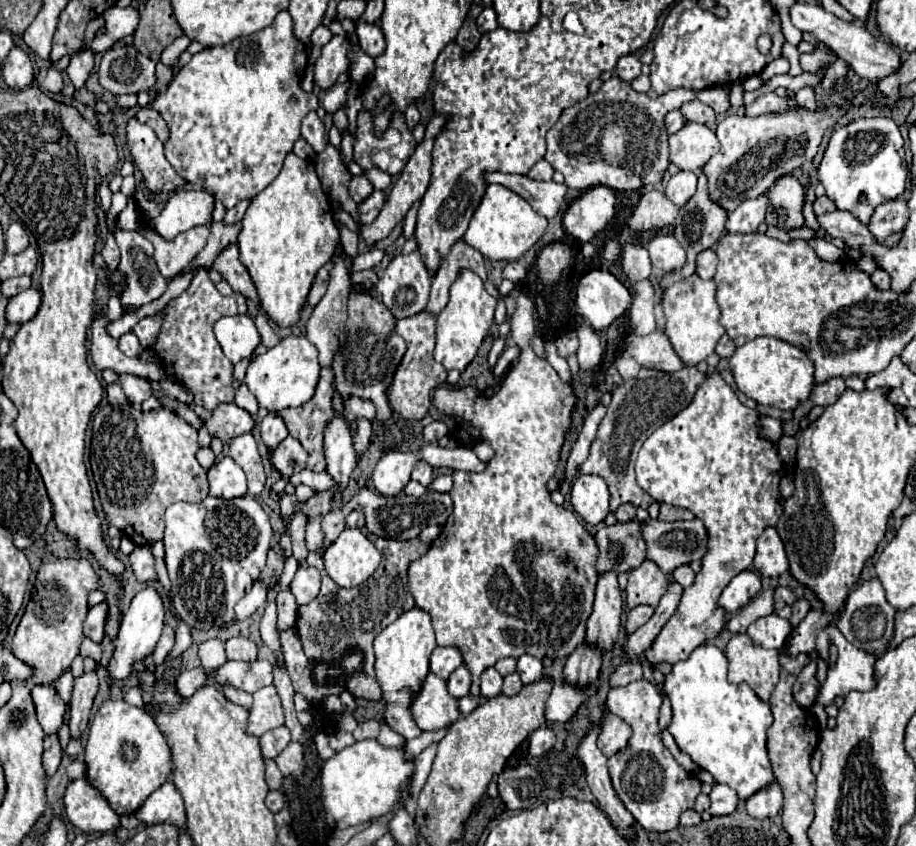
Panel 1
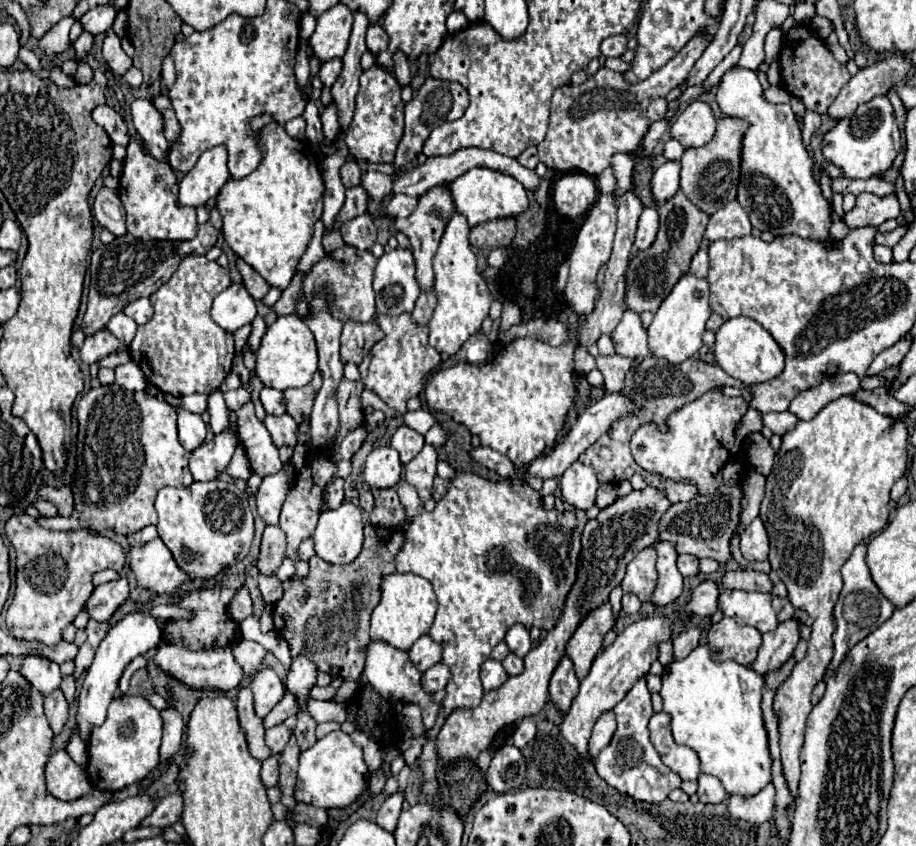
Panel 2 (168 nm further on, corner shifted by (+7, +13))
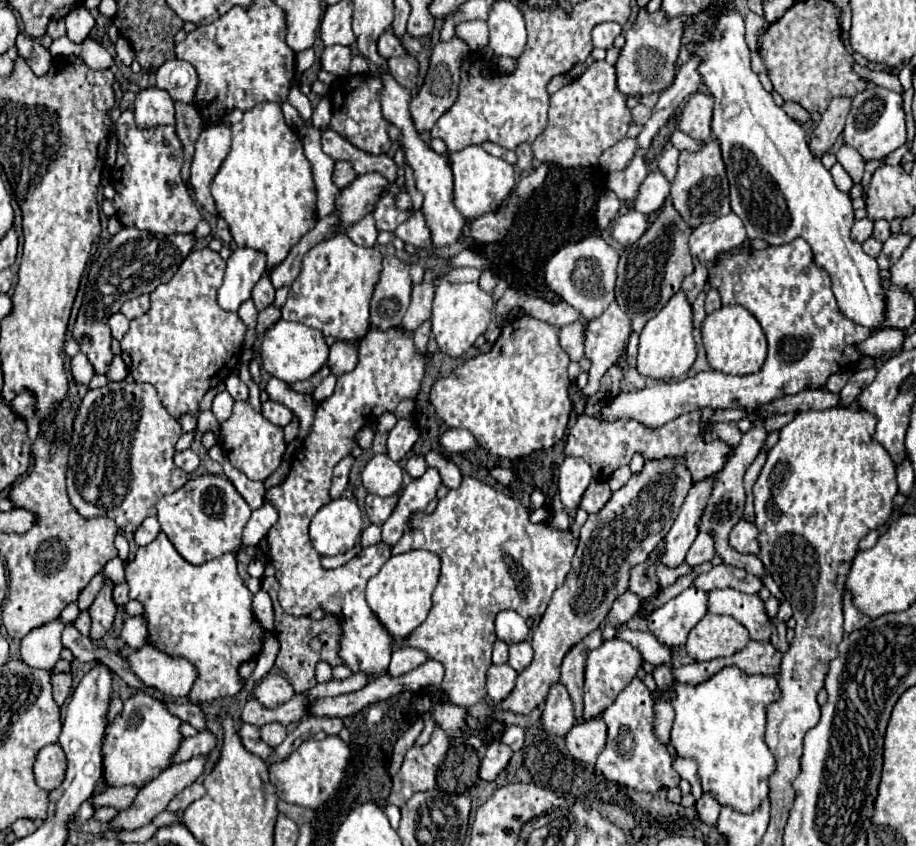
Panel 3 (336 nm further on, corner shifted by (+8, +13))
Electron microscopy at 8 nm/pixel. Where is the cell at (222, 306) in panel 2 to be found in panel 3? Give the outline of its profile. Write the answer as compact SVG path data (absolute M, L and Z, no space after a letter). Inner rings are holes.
M236 248L228 258L224 284L218 290L218 304L238 312L240 304L250 298L254 284L266 272L266 254L254 248Z

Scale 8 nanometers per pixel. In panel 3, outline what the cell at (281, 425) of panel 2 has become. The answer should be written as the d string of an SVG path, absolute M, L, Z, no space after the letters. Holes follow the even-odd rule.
M268 400L268 402L262 404L262 416L266 420L270 420L272 424L282 426L282 428L292 420L292 412L284 404L274 402L274 400Z

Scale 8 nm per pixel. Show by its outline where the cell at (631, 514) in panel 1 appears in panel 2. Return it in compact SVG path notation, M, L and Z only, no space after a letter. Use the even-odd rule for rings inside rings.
M603 484L601 488L599 488L599 492L597 492L597 506L599 508L607 508L607 506L611 506L615 500L619 498L619 490L617 490L617 486L615 484Z

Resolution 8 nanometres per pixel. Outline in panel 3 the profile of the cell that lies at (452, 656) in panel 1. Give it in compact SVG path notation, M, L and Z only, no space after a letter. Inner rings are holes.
M400 648L398 652L392 654L390 666L388 666L388 676L402 676L408 674L410 670L418 668L428 660L426 652L418 652L416 648Z

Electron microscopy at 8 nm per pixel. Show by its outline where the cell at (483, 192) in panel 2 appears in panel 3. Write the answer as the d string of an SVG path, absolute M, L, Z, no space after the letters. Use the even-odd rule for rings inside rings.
M468 146L460 152L446 154L454 172L454 206L464 218L478 218L498 208L514 188L514 168L502 158L488 154L482 146Z

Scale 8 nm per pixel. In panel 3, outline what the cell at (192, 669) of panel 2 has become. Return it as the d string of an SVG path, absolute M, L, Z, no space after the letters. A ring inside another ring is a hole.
M144 644L142 648L134 650L126 662L136 678L158 690L168 700L186 698L196 678L196 668L186 658L172 658L156 650L152 644Z

